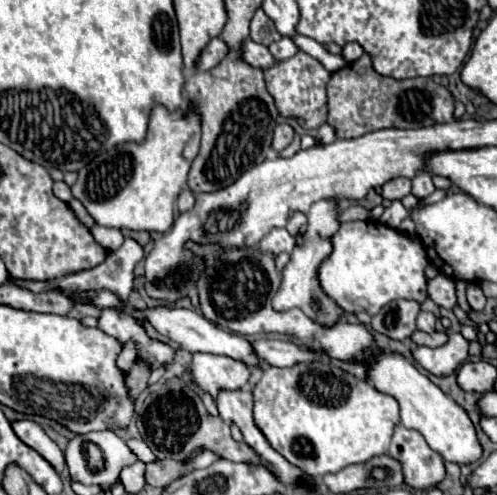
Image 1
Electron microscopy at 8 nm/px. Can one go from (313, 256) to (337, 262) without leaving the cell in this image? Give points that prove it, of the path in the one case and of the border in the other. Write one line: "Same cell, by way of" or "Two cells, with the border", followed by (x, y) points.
Two cells, with the border (342, 224), (332, 239), (333, 253), (319, 268), (318, 281), (321, 283), (321, 288), (344, 310), (345, 314)

